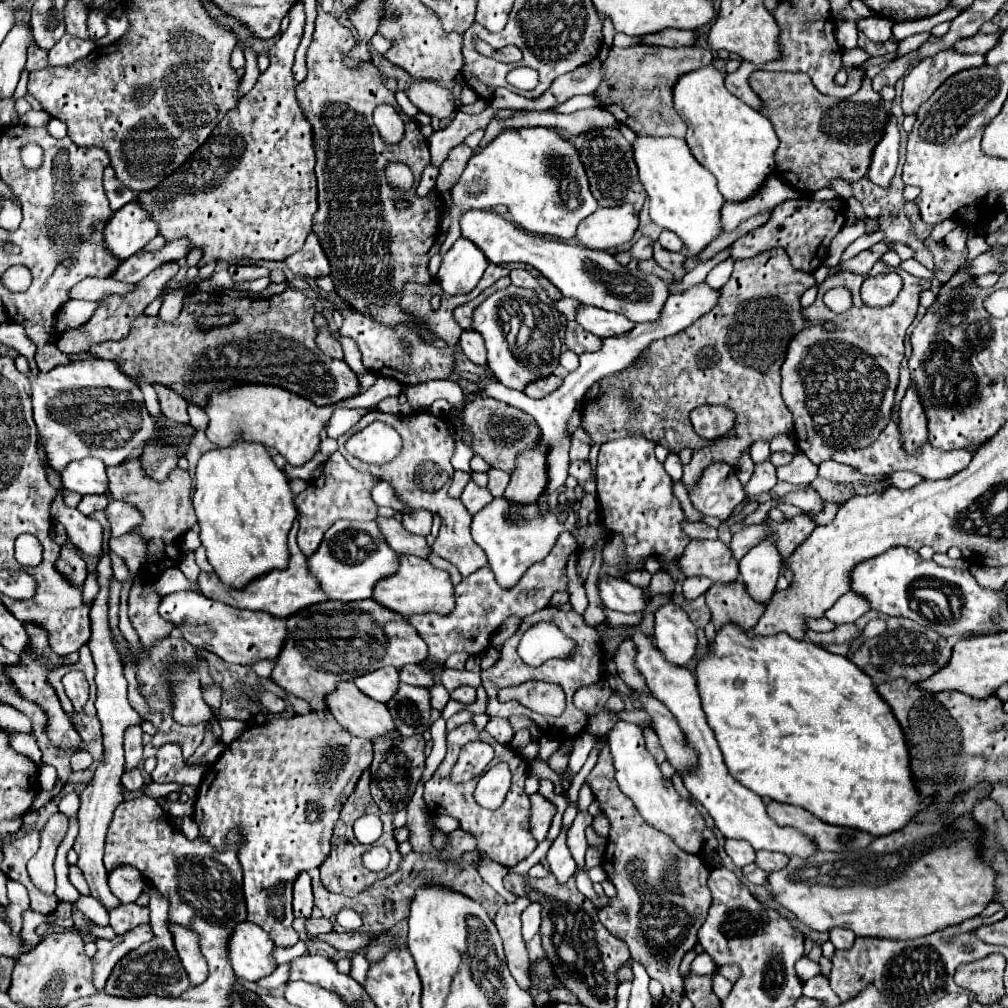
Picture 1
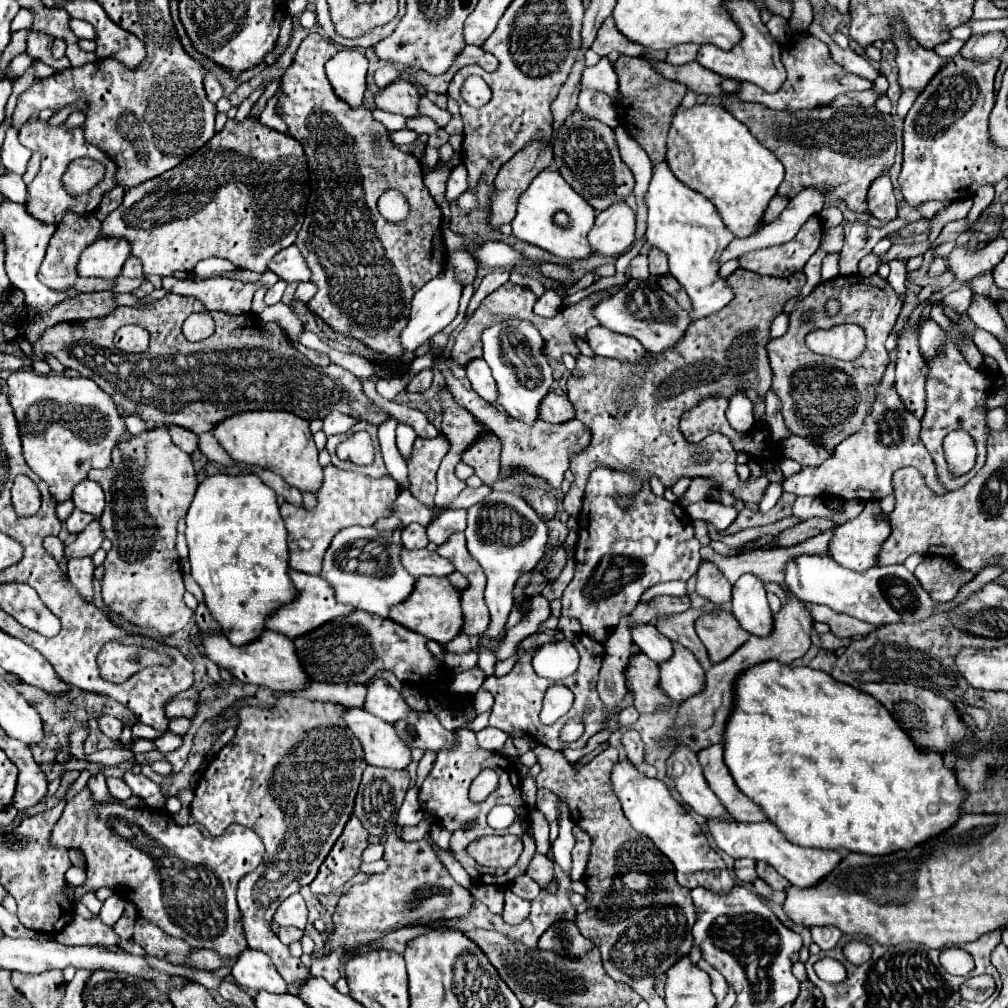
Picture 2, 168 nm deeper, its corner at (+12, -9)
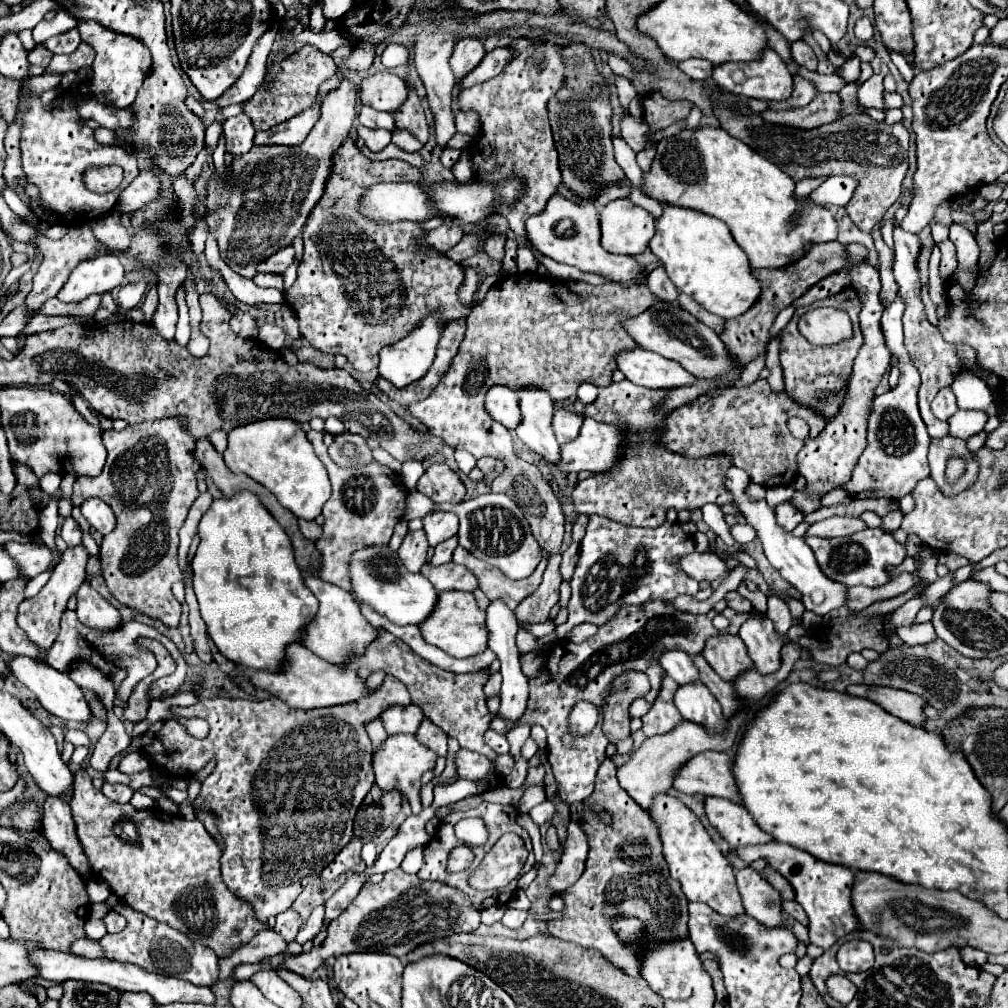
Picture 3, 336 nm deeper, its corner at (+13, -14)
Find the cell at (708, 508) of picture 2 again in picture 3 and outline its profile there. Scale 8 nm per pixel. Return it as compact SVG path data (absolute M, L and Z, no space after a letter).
M731 525L729 531L737 543L749 543L755 539L755 529L751 525Z

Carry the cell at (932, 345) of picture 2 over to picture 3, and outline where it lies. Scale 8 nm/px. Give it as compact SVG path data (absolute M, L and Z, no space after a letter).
M961 369L959 375L955 375L955 377L957 379L951 383L951 389L953 389L961 409L985 409L989 415L997 413L989 387L985 383L981 383L979 377L975 377L967 369L965 369L965 373Z

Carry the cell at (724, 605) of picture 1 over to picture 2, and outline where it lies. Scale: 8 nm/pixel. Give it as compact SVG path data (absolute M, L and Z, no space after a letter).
M710 612L700 616L696 620L696 634L714 664L726 660L750 638L750 634L740 628L738 620L734 620L732 612L720 612L716 616Z

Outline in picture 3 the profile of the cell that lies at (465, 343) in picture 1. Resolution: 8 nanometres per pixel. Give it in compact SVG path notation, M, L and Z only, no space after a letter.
M491 385L485 393L485 409L487 413L503 423L507 429L515 429L517 421L521 421L521 413L517 407L517 395L505 385Z

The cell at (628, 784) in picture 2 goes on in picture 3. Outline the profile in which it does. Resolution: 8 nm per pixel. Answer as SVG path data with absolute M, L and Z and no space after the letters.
M667 793L653 797L649 815L659 831L659 837L663 843L663 855L669 865L669 873L675 881L681 883L685 897L689 901L701 901L709 905L713 911L727 915L727 917L745 913L737 885L735 885L733 867L725 859L725 855L717 849L717 845L711 841L701 821L677 797L671 797Z

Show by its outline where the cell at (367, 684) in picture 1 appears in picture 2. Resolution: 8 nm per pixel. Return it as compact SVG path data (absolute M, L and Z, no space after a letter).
M374 680L372 684L368 684L364 708L390 724L398 722L398 718L406 718L406 714L410 712L404 698L384 680Z

